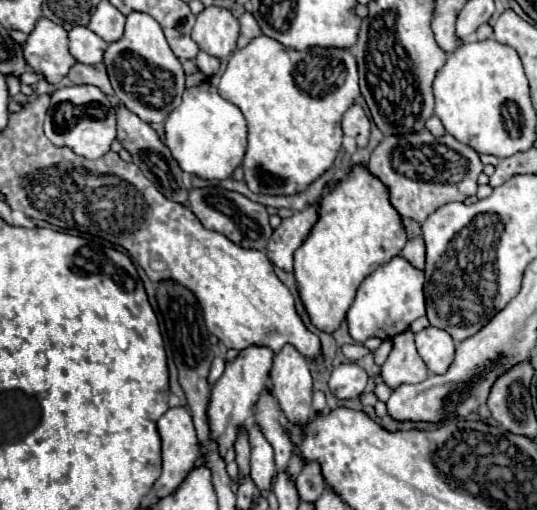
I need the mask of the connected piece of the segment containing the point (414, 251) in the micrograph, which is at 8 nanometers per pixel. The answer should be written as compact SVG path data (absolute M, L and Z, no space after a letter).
M415 236L411 240L407 240L405 248L401 250L401 254L415 266L415 268L425 268L425 244L423 238Z

